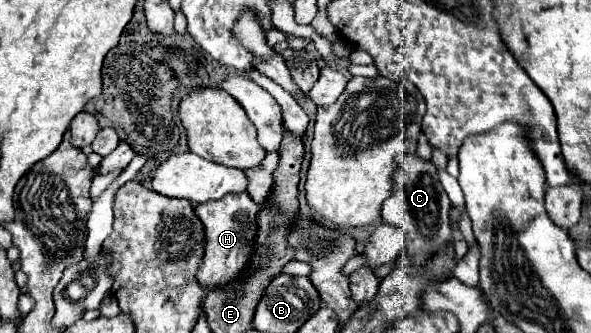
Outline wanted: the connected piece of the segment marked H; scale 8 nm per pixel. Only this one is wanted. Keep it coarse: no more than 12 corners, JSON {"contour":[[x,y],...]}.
{"contour":[[247,192],[195,206],[207,234],[197,280],[247,266],[257,204]]}

